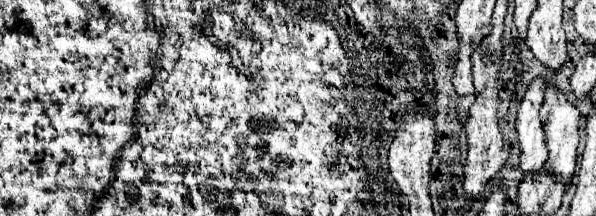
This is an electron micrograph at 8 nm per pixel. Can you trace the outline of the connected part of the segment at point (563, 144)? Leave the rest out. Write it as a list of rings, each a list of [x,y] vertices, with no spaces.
[[[549,84],[545,90],[545,102],[541,106],[541,122],[545,124],[547,132],[547,148],[549,148],[547,170],[553,172],[559,180],[571,182],[577,160],[577,146],[579,146],[579,110],[569,100],[569,96],[563,94],[555,84]]]

